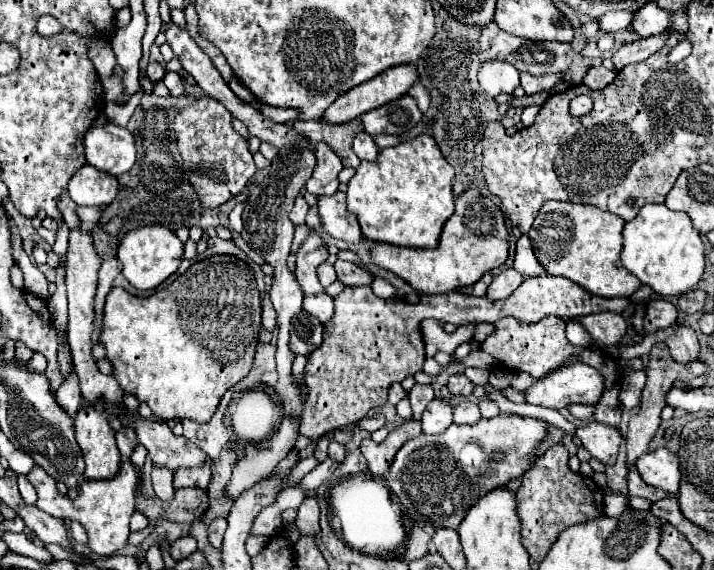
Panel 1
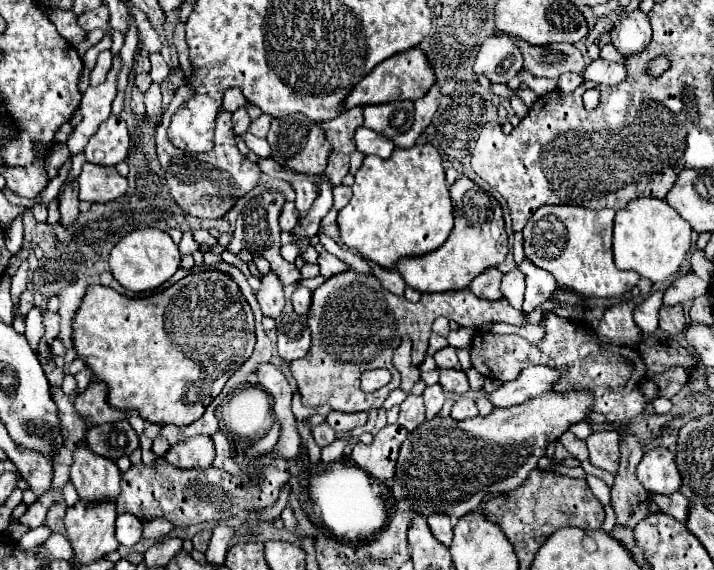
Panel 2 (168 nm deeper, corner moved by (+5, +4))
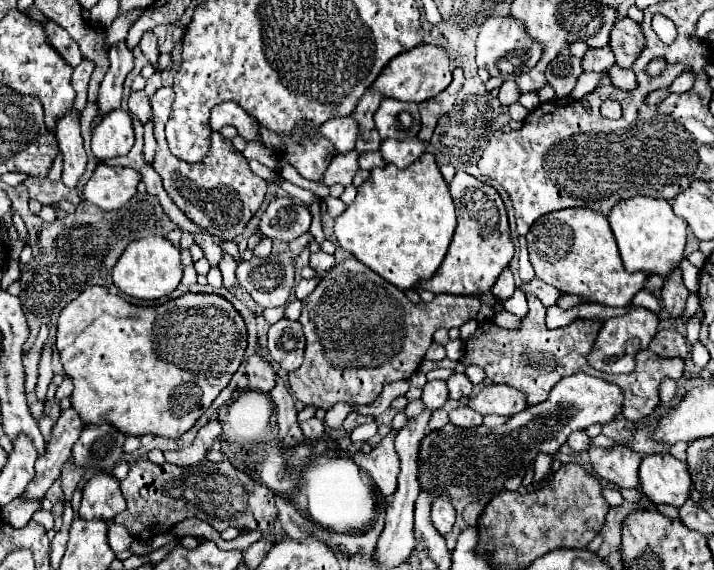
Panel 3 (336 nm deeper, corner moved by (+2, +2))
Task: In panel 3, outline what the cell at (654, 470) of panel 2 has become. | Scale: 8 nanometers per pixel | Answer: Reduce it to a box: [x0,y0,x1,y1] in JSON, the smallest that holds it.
[639,454,691,508]

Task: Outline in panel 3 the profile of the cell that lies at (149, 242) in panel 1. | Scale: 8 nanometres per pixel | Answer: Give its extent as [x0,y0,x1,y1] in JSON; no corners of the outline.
[113,238,181,300]

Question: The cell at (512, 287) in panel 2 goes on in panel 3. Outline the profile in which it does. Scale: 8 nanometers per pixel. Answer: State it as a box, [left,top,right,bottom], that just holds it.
[521,278,561,306]

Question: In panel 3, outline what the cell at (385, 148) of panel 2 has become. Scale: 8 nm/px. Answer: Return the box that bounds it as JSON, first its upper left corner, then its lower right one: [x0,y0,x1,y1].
[381,138,429,168]

